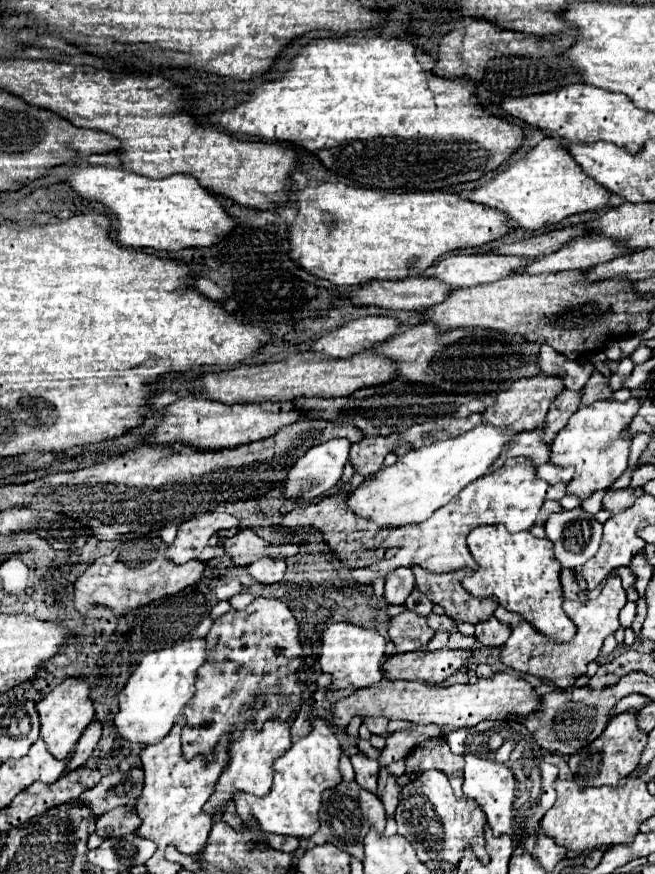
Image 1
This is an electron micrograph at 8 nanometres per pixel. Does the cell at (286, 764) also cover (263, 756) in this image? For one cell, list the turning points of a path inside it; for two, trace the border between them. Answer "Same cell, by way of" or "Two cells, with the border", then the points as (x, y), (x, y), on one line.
Two cells, with the border (248, 793), (259, 797), (265, 797), (266, 794), (269, 794), (274, 777), (274, 760), (278, 756), (285, 754), (285, 751), (292, 747), (294, 740)

